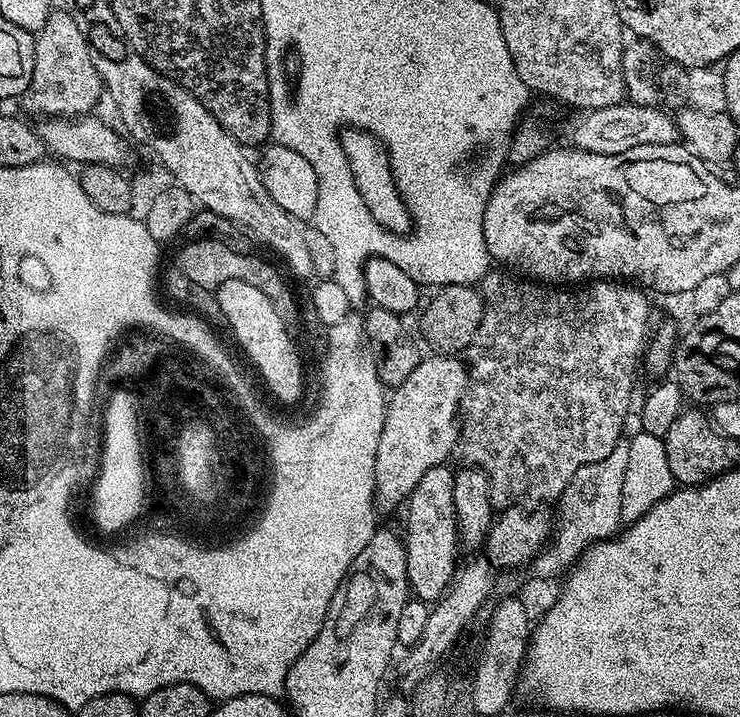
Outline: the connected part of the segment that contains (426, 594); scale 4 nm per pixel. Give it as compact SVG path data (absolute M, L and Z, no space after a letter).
M439 464L418 481L418 486L408 495L406 509L408 513L404 516L404 528L402 527L402 539L406 550L406 570L408 571L408 587L411 595L417 600L435 602L448 591L454 577L458 572L456 564L456 548L461 547L460 526L456 522L456 511L454 510L454 482L456 472L448 469L448 466Z

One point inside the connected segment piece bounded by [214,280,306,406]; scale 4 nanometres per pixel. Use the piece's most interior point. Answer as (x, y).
(266, 340)

